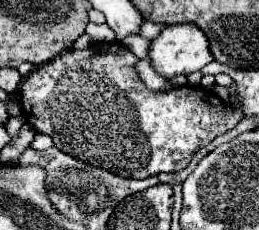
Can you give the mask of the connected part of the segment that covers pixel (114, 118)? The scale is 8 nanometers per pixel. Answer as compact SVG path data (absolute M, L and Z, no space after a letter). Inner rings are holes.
M95 42L85 50L69 50L57 56L57 60L41 64L21 84L21 110L25 122L37 132L51 136L53 144L61 152L71 154L85 164L97 164L97 168L105 168L107 172L113 172L113 176L121 178L147 178L153 174L187 168L191 158L201 148L201 142L203 146L209 144L219 134L235 128L243 118L241 112L225 106L223 100L201 86L181 86L167 92L147 90L135 72L135 62L137 58L123 46Z

